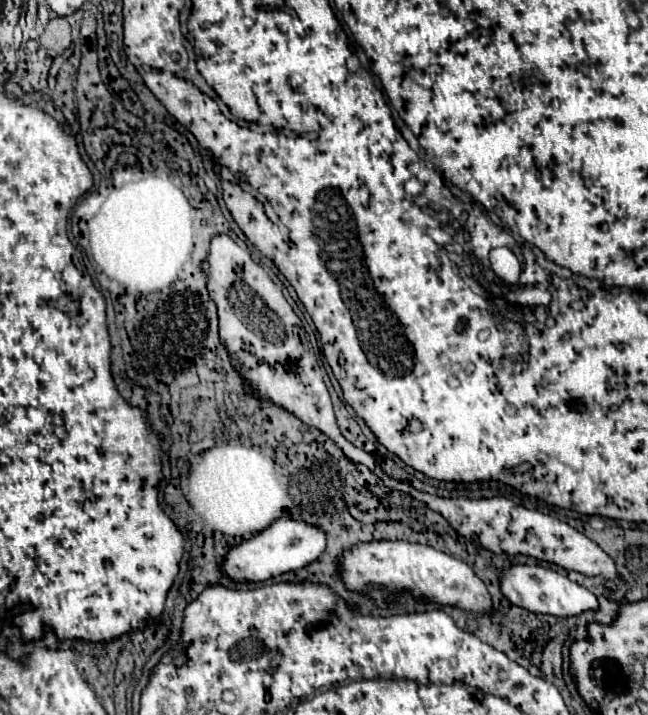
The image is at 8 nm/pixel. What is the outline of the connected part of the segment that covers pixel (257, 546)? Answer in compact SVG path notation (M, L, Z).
M276 519L268 529L262 533L254 535L252 539L232 547L226 557L220 563L220 569L226 577L238 583L246 581L266 581L270 577L302 569L304 565L312 563L318 559L318 555L324 551L326 545L326 535L322 529L312 527L304 521L294 521L294 519Z

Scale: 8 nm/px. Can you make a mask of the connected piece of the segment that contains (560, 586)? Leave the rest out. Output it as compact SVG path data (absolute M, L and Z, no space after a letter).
M512 565L508 571L504 571L500 579L502 593L510 599L510 603L528 609L532 613L550 613L556 617L572 617L580 615L584 611L596 611L598 599L588 589L580 587L578 583L570 581L568 577L540 565Z

